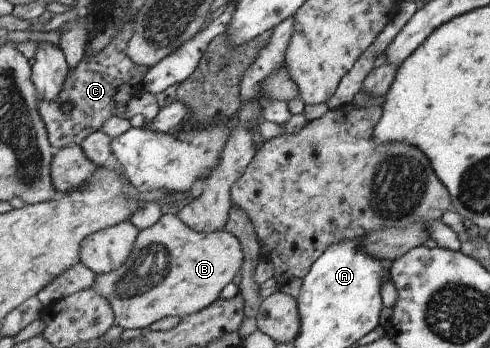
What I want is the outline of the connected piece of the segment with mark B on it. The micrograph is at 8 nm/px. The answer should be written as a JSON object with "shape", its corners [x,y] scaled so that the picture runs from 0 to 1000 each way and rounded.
{"shape":[[[337,606],[308,649],[284,658],[267,724],[233,776],[192,793],[188,828],[224,879],[233,925],[247,943],[306,937],[337,908],[380,911],[447,856],[451,833],[480,799],[494,756],[494,724],[480,681],[451,658],[437,670],[408,670],[373,644],[353,606]]]}

